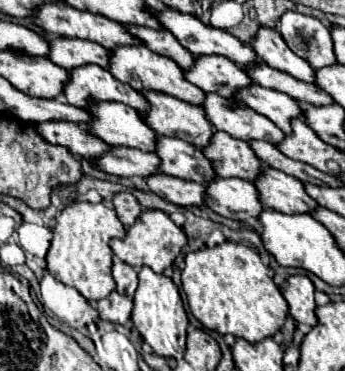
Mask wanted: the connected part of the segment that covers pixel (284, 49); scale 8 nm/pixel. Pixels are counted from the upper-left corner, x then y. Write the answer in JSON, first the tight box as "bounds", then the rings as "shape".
{"bounds":[251,28,315,82],"shape":[[[271,28],[259,30],[259,34],[251,46],[259,54],[259,58],[265,64],[269,64],[271,68],[287,72],[287,74],[291,74],[303,82],[315,82],[315,70],[311,68],[311,64],[307,60],[299,58],[283,42],[283,38],[277,30],[271,30]]]}

